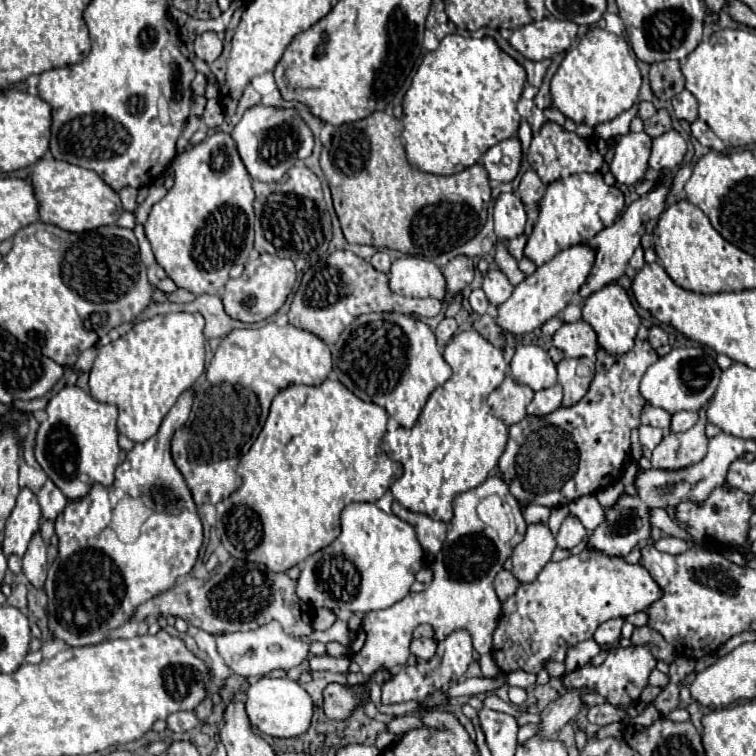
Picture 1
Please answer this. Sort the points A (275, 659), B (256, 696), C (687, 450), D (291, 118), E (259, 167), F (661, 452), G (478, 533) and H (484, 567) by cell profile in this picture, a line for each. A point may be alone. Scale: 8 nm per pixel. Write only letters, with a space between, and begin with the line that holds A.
A
B
C F
D E
G H

